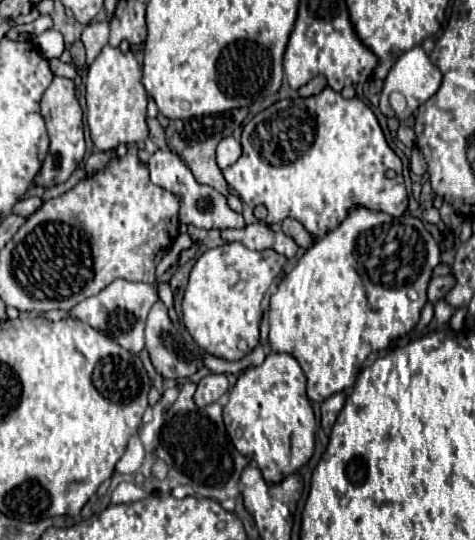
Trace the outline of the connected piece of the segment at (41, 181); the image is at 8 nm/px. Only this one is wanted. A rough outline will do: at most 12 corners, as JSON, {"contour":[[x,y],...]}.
{"contour":[[54,77],[40,109],[50,151],[34,179],[68,181],[86,153],[74,81]]}

